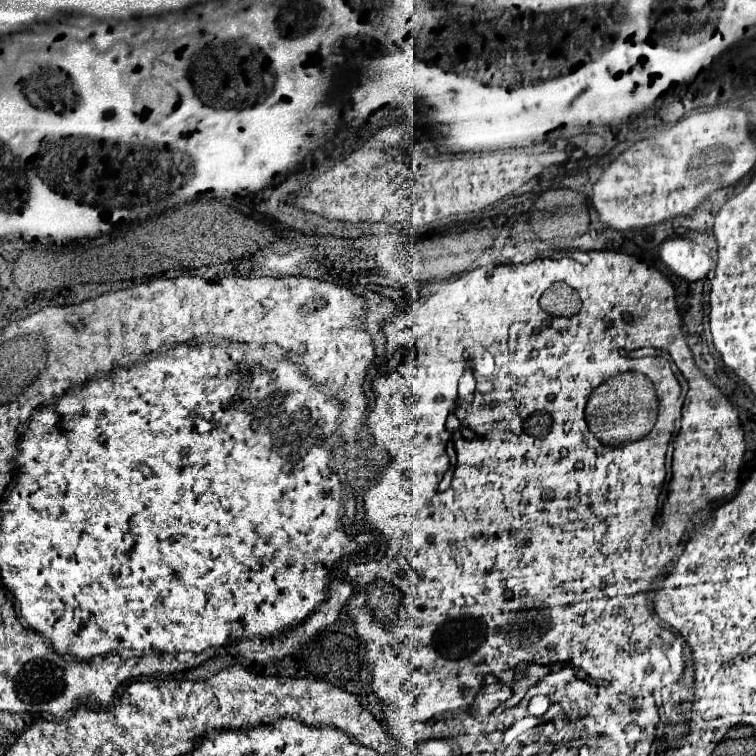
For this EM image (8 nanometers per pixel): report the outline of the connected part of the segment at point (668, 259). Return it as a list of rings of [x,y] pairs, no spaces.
[[[683,237],[663,241],[661,259],[670,271],[685,281],[703,279],[711,269],[709,251],[703,245]]]

